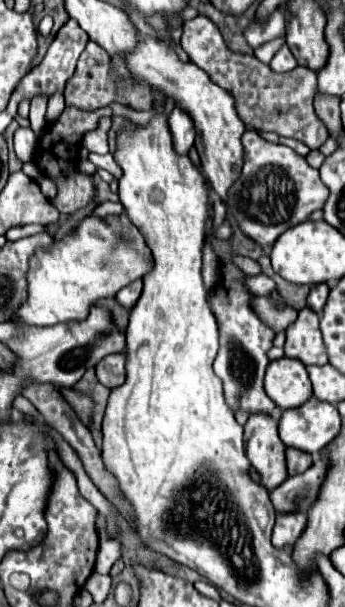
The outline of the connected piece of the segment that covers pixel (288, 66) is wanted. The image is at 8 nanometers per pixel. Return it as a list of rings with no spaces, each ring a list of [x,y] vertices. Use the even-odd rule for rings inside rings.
[[[286,44],[276,52],[276,56],[274,56],[272,62],[270,62],[270,68],[272,68],[274,72],[290,72],[290,70],[296,68],[296,66],[298,66],[298,64],[296,64],[296,60],[294,60],[294,56],[292,56],[292,52],[288,50]]]

